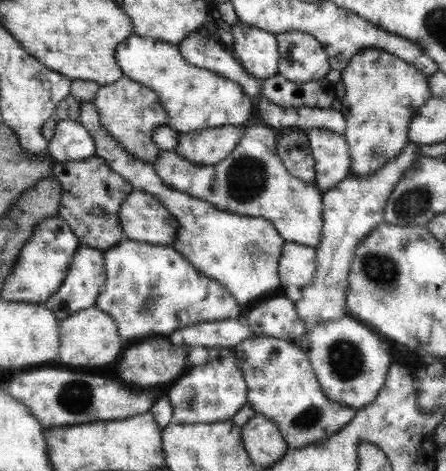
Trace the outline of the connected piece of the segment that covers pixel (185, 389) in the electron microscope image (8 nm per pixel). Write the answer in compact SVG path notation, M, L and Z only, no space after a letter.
M209 348L205 363L189 368L177 378L166 397L173 406L173 422L199 424L225 422L247 403L247 385L232 349Z

